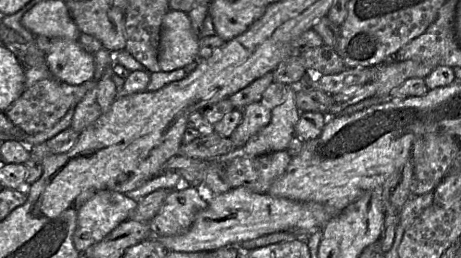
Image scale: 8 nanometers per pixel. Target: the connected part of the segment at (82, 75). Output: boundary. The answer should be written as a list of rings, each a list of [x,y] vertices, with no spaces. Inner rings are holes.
[[[61,38],[51,40],[51,48],[45,58],[51,75],[69,85],[81,85],[94,77],[95,57],[85,51],[78,41]]]

